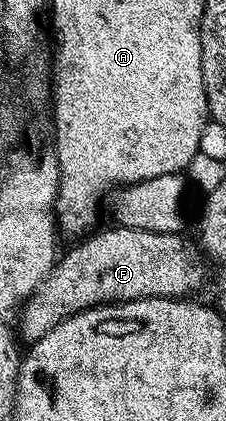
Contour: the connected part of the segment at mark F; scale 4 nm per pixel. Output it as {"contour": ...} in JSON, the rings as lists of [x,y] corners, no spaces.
{"contour":[[[110,227],[104,232],[92,231],[56,259],[50,274],[18,313],[17,332],[24,341],[40,340],[53,326],[87,308],[118,304],[121,300],[187,298],[206,282],[208,261],[192,241],[191,245],[186,240],[186,235]]]}

